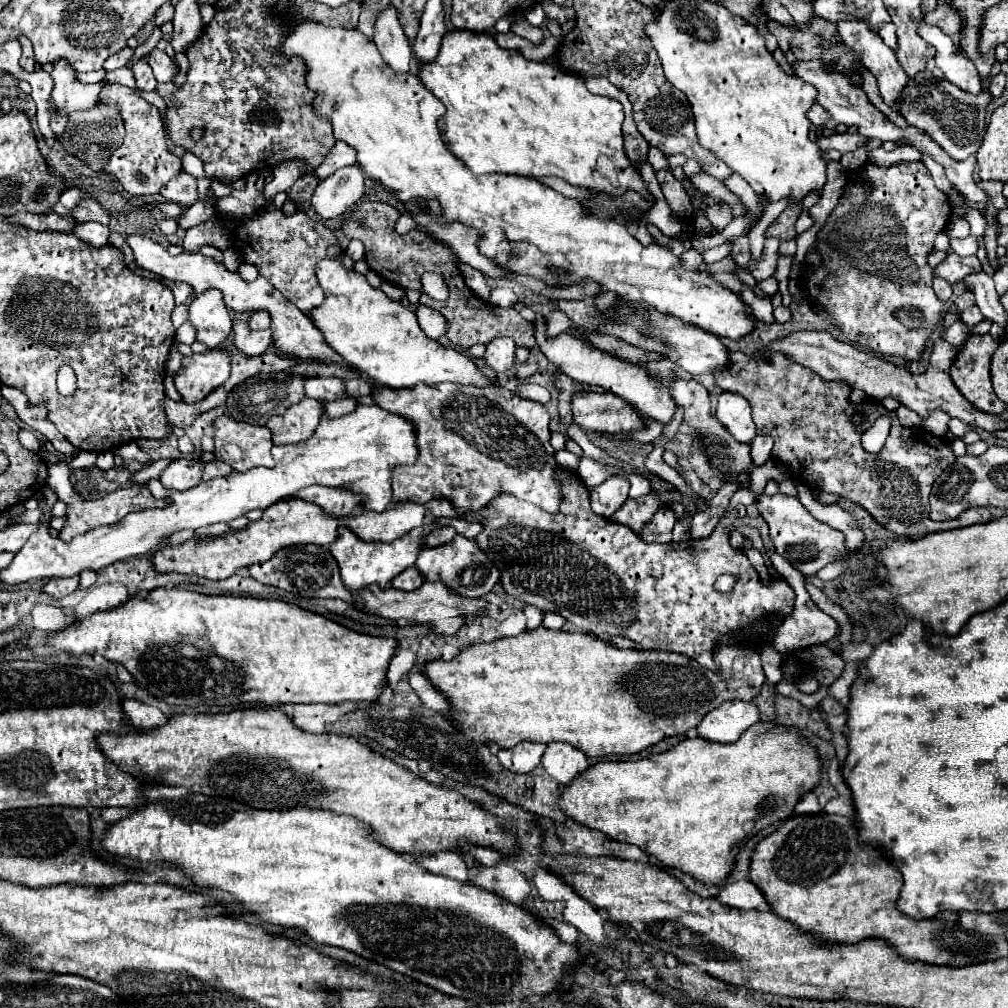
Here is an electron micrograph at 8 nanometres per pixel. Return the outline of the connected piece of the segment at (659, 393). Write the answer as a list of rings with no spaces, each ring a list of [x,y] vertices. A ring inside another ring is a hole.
[[[536,315],[536,343],[540,345],[542,353],[554,363],[558,365],[566,375],[570,375],[574,381],[582,383],[582,385],[600,385],[610,393],[618,393],[622,399],[628,399],[630,405],[634,405],[642,415],[646,413],[648,417],[656,419],[656,421],[670,421],[670,417],[676,411],[674,401],[670,399],[670,391],[662,385],[658,385],[656,381],[652,381],[642,369],[636,369],[634,365],[622,361],[618,355],[614,353],[606,353],[602,349],[594,349],[590,345],[586,345],[584,341],[562,333],[558,337],[548,339],[544,335],[544,315]]]

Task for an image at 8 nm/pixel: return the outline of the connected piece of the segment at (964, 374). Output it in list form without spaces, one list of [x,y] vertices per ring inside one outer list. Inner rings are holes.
[[[972,335],[956,355],[950,373],[960,393],[976,407],[988,413],[1002,413],[1006,405],[994,395],[990,381],[990,357],[998,343],[992,335]]]

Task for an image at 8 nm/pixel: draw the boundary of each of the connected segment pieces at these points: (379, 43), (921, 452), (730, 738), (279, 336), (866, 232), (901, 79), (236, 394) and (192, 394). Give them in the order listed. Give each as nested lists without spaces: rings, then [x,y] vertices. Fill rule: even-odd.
[[[388,7],[378,15],[374,43],[384,59],[384,63],[394,73],[406,73],[410,71],[412,61],[412,47],[398,23],[398,15],[394,13],[394,7]]]
[[[730,353],[730,359],[734,359],[734,367],[730,367],[730,375],[714,375],[716,385],[724,391],[734,391],[740,393],[744,399],[750,401],[752,405],[752,417],[758,427],[758,433],[774,437],[774,449],[772,449],[772,459],[778,459],[780,463],[788,465],[790,475],[802,483],[806,481],[810,487],[818,487],[820,491],[832,493],[832,495],[842,495],[844,499],[864,507],[872,519],[882,525],[884,529],[896,533],[898,537],[906,539],[922,539],[924,535],[932,531],[948,531],[948,529],[958,529],[958,527],[968,527],[974,523],[988,523],[992,519],[990,511],[986,507],[972,507],[966,509],[960,517],[952,521],[932,521],[930,519],[930,505],[928,505],[928,493],[932,489],[932,483],[940,477],[940,473],[956,461],[956,455],[946,439],[934,437],[926,433],[922,427],[904,427],[900,425],[898,417],[894,411],[886,411],[880,403],[866,399],[858,405],[850,401],[850,391],[852,387],[844,381],[824,381],[820,375],[814,375],[808,367],[800,365],[798,361],[778,353],[772,353],[770,357],[748,357],[744,353]],[[858,411],[866,413],[866,423],[856,429],[850,425],[850,417]],[[886,415],[892,423],[890,427],[890,437],[886,439],[886,445],[880,453],[872,455],[866,453],[860,445],[862,431],[866,431],[874,419]]]
[[[726,701],[718,709],[712,709],[700,725],[698,735],[714,743],[734,743],[740,735],[754,723],[760,721],[760,711],[754,703],[746,701]]]
[[[132,235],[126,241],[128,241],[128,245],[134,251],[136,263],[142,269],[146,269],[146,271],[156,273],[162,279],[184,281],[184,283],[188,283],[194,289],[196,295],[200,295],[200,291],[206,291],[206,289],[218,289],[224,295],[226,307],[232,309],[232,311],[240,311],[240,313],[248,313],[248,311],[256,311],[256,309],[268,311],[270,317],[272,317],[274,347],[280,353],[294,355],[294,357],[314,357],[314,359],[320,359],[324,363],[342,363],[342,357],[338,353],[334,353],[330,349],[330,345],[324,341],[322,331],[316,329],[312,325],[312,321],[302,311],[298,311],[298,307],[294,307],[294,303],[290,303],[288,299],[284,299],[284,295],[280,295],[270,283],[266,283],[264,277],[258,277],[256,281],[246,283],[238,273],[228,271],[222,263],[218,263],[218,261],[214,261],[210,257],[204,257],[200,253],[188,253],[188,251],[184,251],[184,253],[172,257],[172,255],[168,255],[168,251],[160,243],[152,241],[152,239]]]
[[[898,161],[890,167],[864,165],[860,175],[872,183],[870,195],[860,193],[854,171],[848,171],[846,175],[848,185],[816,239],[816,249],[822,253],[824,265],[808,265],[802,275],[802,283],[810,293],[810,301],[820,303],[830,313],[836,327],[848,341],[884,357],[890,355],[906,361],[918,361],[946,311],[946,303],[932,291],[934,269],[928,265],[928,253],[934,249],[936,235],[946,229],[952,207],[946,195],[934,185],[922,161]]]
[[[858,19],[838,21],[838,23],[836,23],[836,29],[838,29],[842,41],[844,41],[850,49],[854,49],[856,53],[862,55],[864,67],[878,79],[878,89],[880,89],[880,95],[882,95],[884,103],[890,105],[890,107],[896,107],[896,99],[900,99],[900,93],[902,93],[904,85],[908,83],[908,75],[904,73],[902,65],[898,63],[896,53],[894,53],[888,45],[884,45],[882,37],[880,37],[876,31],[872,31],[872,27],[870,27],[868,23],[864,23],[864,21],[858,21]]]
[[[258,373],[240,385],[236,385],[226,399],[226,409],[228,415],[234,417],[236,421],[246,421],[252,425],[266,425],[270,417],[282,415],[290,405],[300,403],[306,393],[304,393],[304,383],[310,377],[306,375],[294,375],[294,373]]]
[[[210,349],[184,357],[184,371],[176,377],[176,389],[184,403],[198,403],[210,391],[220,387],[230,375],[230,353]]]

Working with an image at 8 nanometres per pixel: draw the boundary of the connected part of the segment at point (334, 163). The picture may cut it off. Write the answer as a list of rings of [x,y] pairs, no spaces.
[[[336,141],[336,145],[334,145],[334,147],[330,149],[330,153],[326,155],[324,163],[316,169],[316,175],[318,175],[318,179],[322,181],[322,179],[326,179],[328,175],[332,175],[334,171],[338,171],[340,167],[354,165],[354,161],[356,161],[356,151],[354,151],[350,145],[342,143],[342,141]]]

